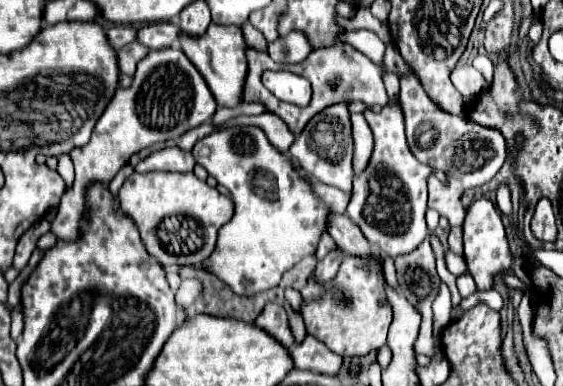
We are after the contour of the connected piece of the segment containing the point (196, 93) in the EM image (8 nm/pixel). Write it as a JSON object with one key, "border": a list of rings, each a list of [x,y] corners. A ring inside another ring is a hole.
{"border":[[[160,49],[150,51],[136,69],[132,87],[118,89],[114,99],[102,113],[94,127],[90,143],[78,147],[70,153],[76,167],[76,181],[64,193],[60,211],[52,221],[52,233],[62,241],[74,241],[80,235],[82,223],[88,219],[86,191],[92,183],[108,185],[114,175],[128,163],[128,159],[154,143],[176,141],[188,129],[194,129],[206,123],[216,111],[214,95],[210,93],[204,77],[192,65],[192,61],[180,49]]]}

